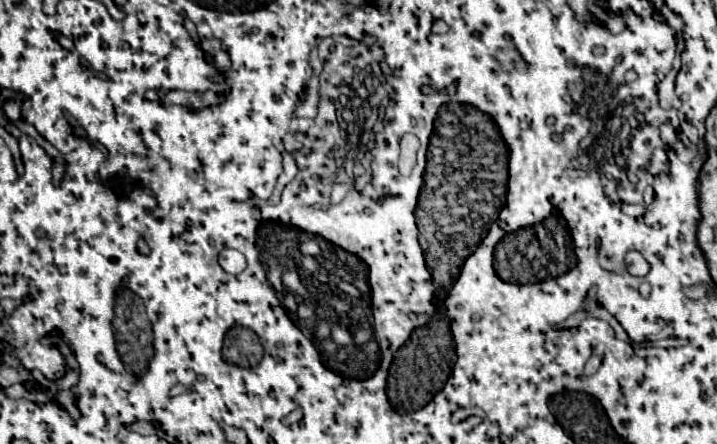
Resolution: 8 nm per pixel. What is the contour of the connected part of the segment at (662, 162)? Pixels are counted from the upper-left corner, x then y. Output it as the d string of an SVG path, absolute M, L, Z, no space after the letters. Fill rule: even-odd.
M666 148L656 149L653 151L650 166L647 171L654 176L661 174L667 170L669 160L666 153Z

